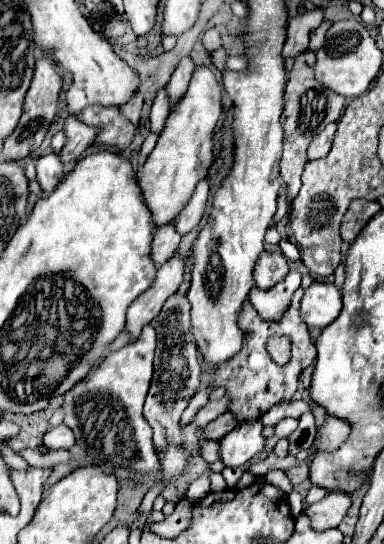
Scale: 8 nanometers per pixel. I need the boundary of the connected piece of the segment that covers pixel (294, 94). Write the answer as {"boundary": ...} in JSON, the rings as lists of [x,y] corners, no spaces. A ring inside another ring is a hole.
{"boundary":[[[303,52],[295,58],[293,70],[289,72],[287,90],[285,90],[285,108],[281,114],[281,126],[283,126],[283,158],[281,158],[281,176],[287,184],[287,190],[291,196],[297,196],[301,188],[301,174],[307,164],[307,146],[313,140],[313,134],[319,134],[321,128],[335,122],[341,116],[345,98],[335,94],[333,90],[319,84],[313,76],[315,70],[315,54]]]}

